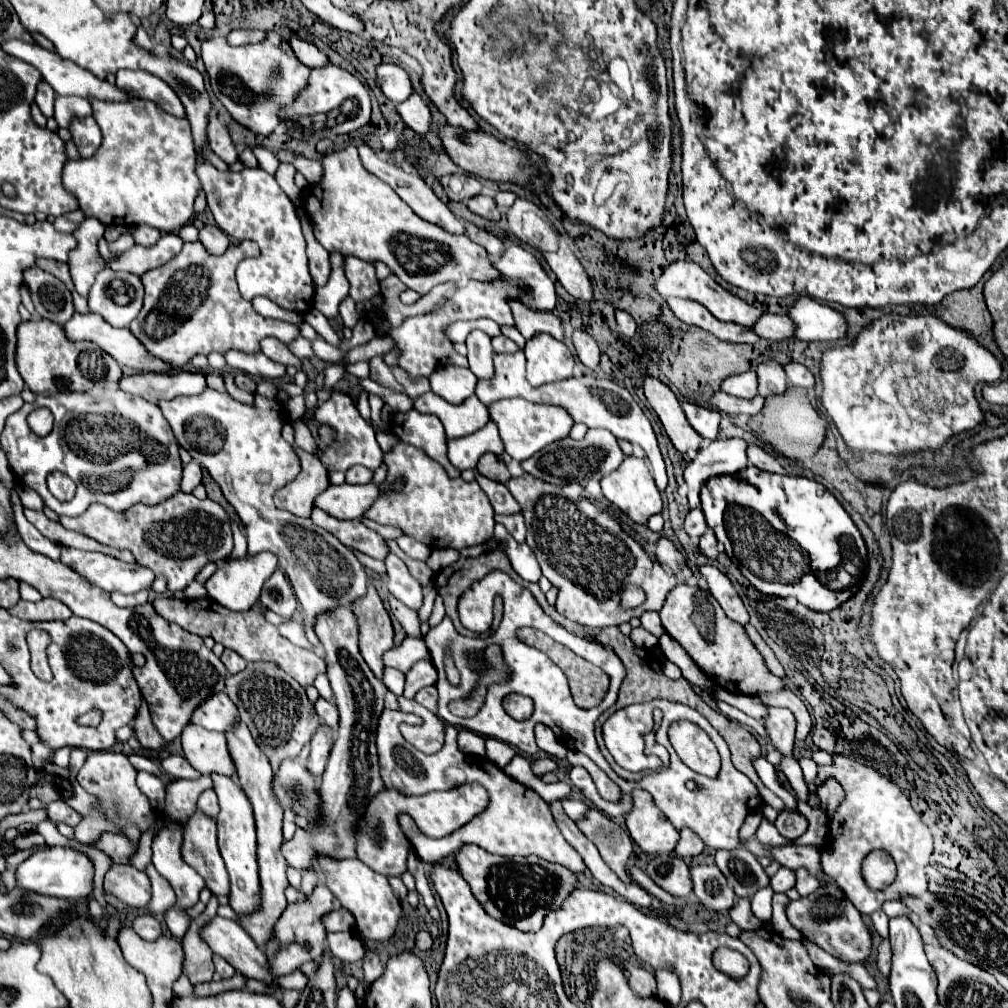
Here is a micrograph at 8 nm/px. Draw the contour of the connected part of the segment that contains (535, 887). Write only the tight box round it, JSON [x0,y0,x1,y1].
[457,845,577,931]

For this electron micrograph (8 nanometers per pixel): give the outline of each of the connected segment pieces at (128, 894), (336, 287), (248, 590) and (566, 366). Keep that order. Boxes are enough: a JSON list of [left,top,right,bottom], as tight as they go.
[[105,865,151,909],[313,253,349,318],[205,551,277,611],[523,335,575,387]]

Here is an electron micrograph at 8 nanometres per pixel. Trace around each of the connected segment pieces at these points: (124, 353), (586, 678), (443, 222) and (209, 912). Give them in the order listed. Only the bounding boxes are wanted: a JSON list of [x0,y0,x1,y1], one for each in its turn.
[[63,313,171,373],[517,627,609,709],[359,145,463,233],[183,895,217,985]]

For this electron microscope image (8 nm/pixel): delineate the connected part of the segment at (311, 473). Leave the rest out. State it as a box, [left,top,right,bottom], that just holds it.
[275,445,329,517]

